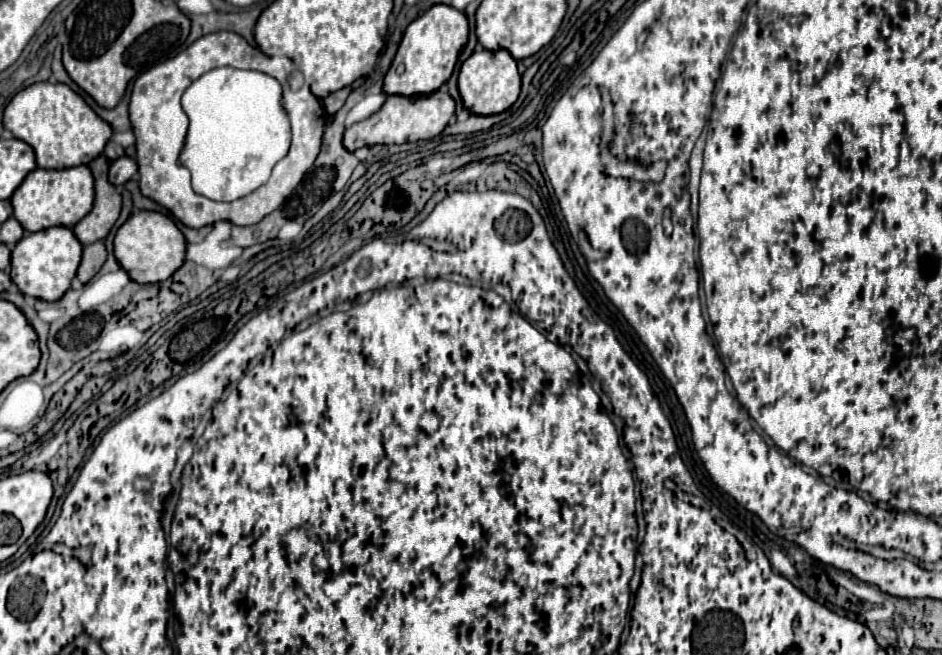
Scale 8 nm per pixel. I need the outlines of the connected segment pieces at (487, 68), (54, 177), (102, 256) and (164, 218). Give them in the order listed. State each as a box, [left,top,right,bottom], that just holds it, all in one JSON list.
[[459,50,521,116],[11,166,93,232],[77,242,107,284],[113,210,187,284]]

